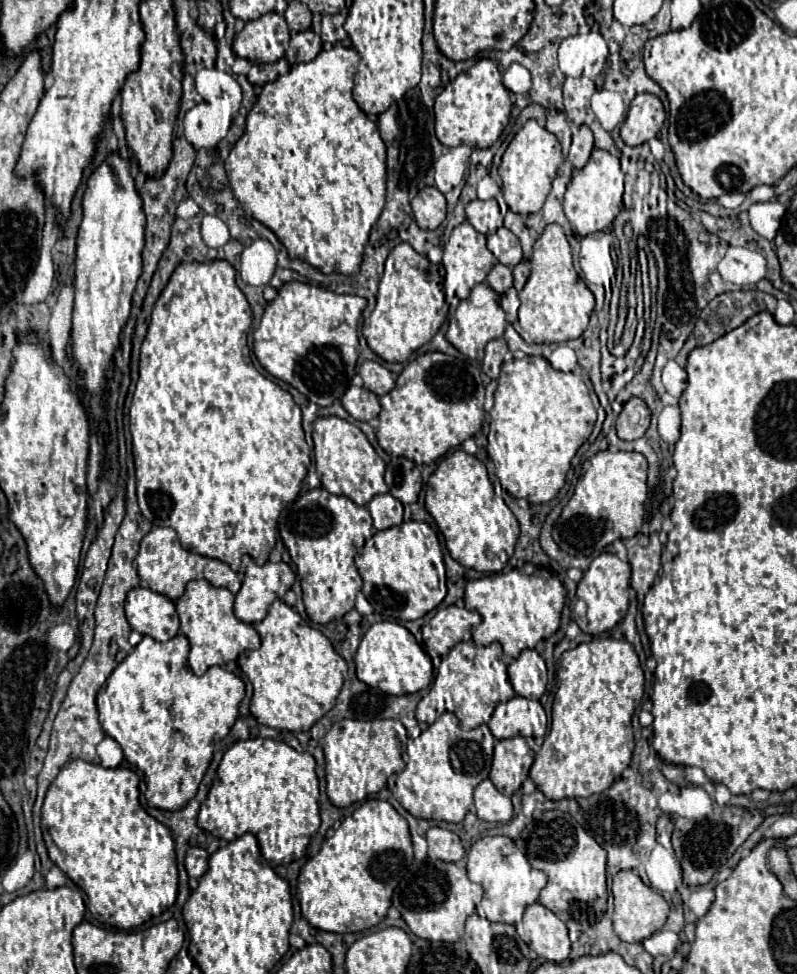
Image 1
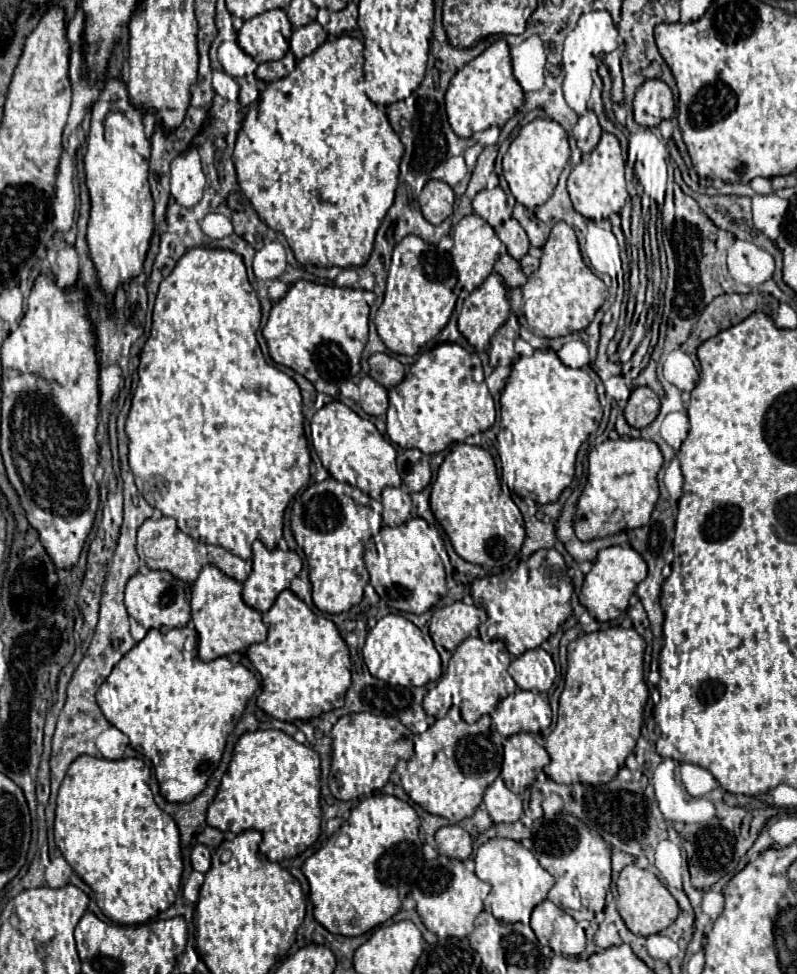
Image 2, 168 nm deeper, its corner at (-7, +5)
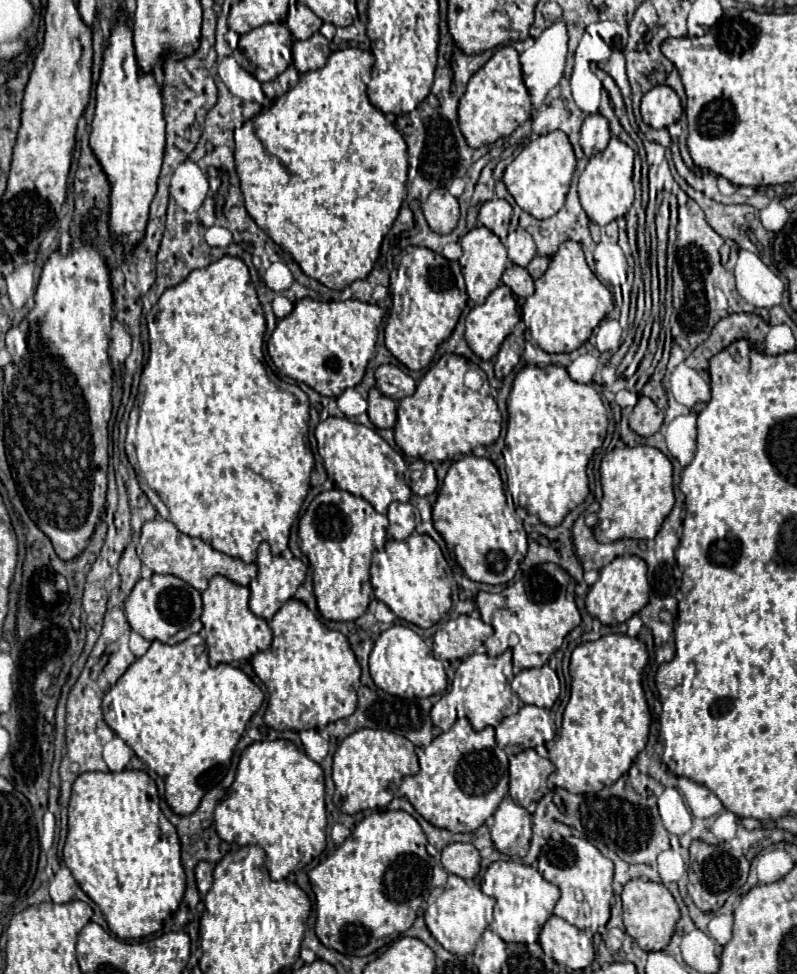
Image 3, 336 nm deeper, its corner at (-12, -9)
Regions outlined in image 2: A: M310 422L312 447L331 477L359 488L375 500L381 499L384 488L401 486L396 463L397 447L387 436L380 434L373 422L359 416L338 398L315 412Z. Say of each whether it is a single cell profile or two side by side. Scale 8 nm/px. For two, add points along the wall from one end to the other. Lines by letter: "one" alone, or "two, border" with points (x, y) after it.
A: one

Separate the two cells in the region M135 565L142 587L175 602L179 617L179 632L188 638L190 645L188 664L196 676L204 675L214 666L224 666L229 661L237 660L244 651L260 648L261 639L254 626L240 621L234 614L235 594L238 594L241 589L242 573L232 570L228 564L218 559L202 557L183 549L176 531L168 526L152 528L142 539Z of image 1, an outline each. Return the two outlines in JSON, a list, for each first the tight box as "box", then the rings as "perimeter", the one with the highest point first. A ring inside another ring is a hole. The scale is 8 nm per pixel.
[{"box":[135,526,242,602],"perimeter":[[[168,526],[152,528],[150,533],[142,539],[135,565],[141,586],[164,595],[172,602],[177,601],[184,594],[187,583],[197,579],[209,581],[213,587],[228,589],[232,594],[238,594],[242,586],[242,573],[232,570],[228,564],[218,559],[202,557],[183,549],[176,531]]]},{"box":[175,579,260,676],"perimeter":[[[204,579],[187,583],[184,594],[175,601],[179,632],[188,638],[188,664],[196,676],[204,675],[214,666],[224,666],[229,661],[237,660],[244,651],[260,648],[260,636],[253,625],[236,618],[234,603],[235,594],[222,587],[213,587]]]}]

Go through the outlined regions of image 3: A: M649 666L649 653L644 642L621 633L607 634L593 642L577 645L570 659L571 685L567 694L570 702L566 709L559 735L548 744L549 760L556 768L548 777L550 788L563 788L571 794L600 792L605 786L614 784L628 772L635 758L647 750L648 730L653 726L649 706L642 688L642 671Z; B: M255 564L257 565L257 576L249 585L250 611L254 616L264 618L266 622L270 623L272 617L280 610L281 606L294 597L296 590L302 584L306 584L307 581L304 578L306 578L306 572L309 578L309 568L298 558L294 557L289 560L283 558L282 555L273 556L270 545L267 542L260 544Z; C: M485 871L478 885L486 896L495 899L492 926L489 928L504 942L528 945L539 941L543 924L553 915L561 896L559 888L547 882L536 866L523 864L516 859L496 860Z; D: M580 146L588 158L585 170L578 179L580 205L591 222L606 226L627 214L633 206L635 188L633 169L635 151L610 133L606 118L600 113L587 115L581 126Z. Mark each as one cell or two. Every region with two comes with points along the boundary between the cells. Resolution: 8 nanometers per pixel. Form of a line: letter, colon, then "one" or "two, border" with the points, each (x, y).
A: one
B: one
C: one
D: two, border (613, 137), (608, 141), (606, 147), (588, 159)

